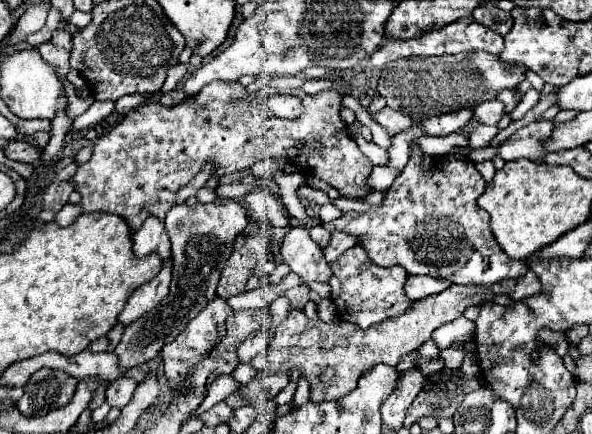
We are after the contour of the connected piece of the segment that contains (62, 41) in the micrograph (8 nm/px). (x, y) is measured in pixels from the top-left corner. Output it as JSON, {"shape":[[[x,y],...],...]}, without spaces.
{"shape":[[[58,29],[58,31],[52,35],[50,43],[52,43],[54,47],[60,47],[60,49],[66,49],[66,51],[70,51],[70,49],[72,49],[72,43],[70,43],[70,39],[72,39],[72,33],[70,33],[70,31],[66,31],[66,29]]]}

